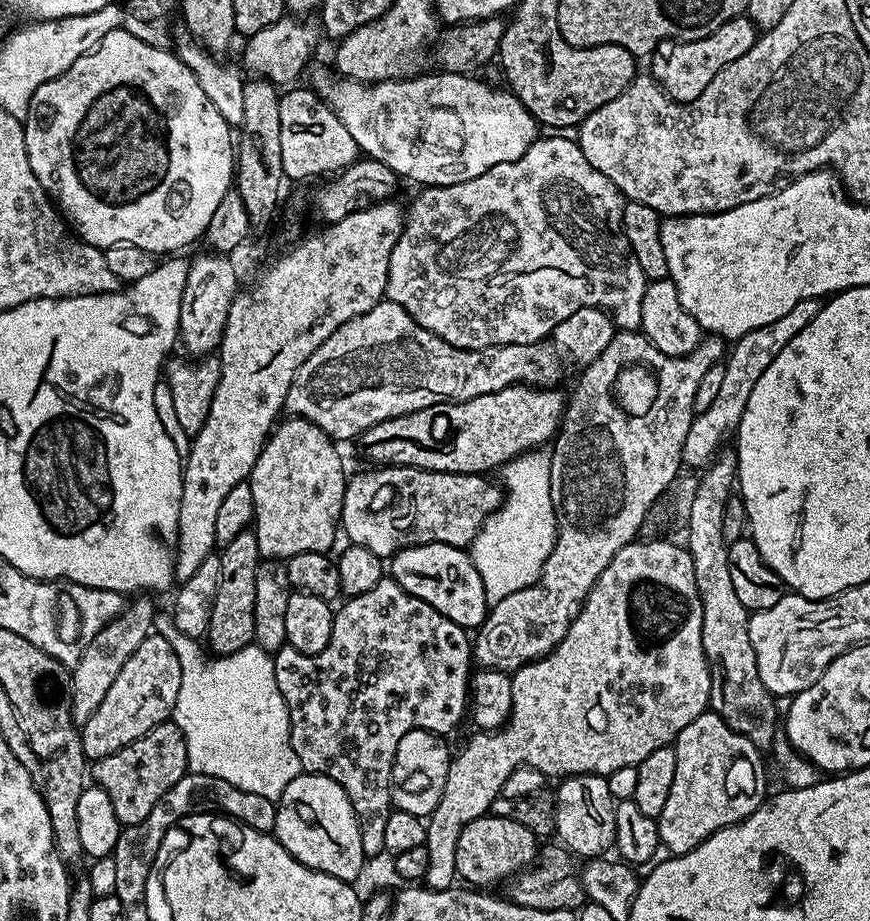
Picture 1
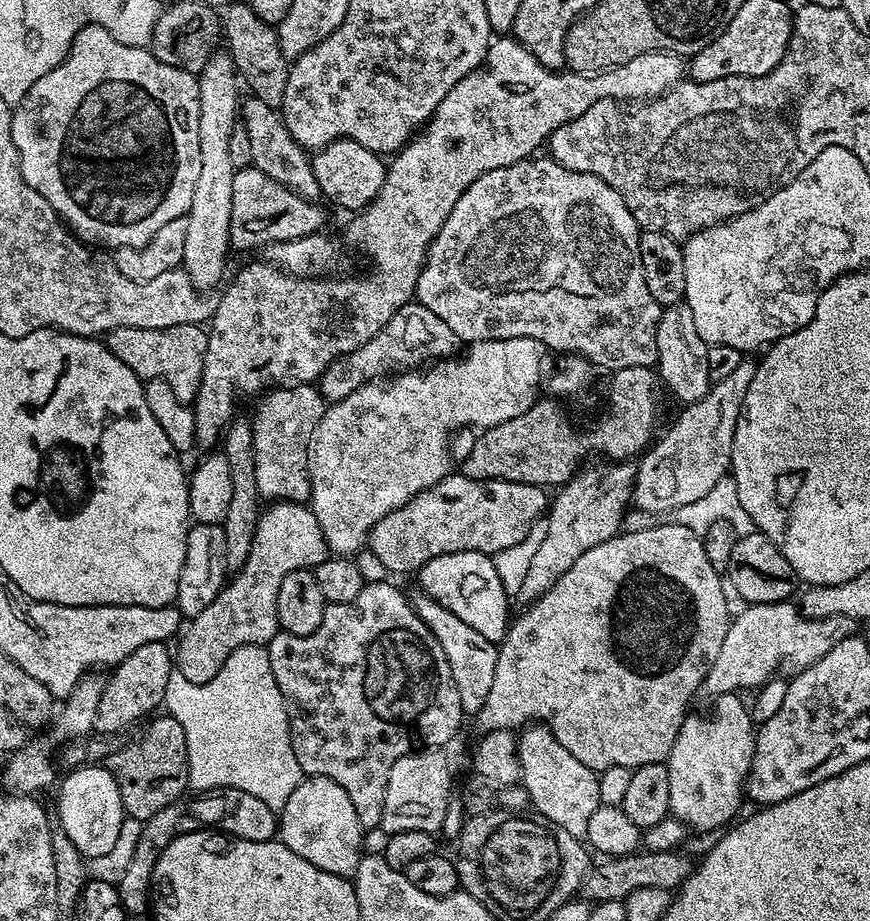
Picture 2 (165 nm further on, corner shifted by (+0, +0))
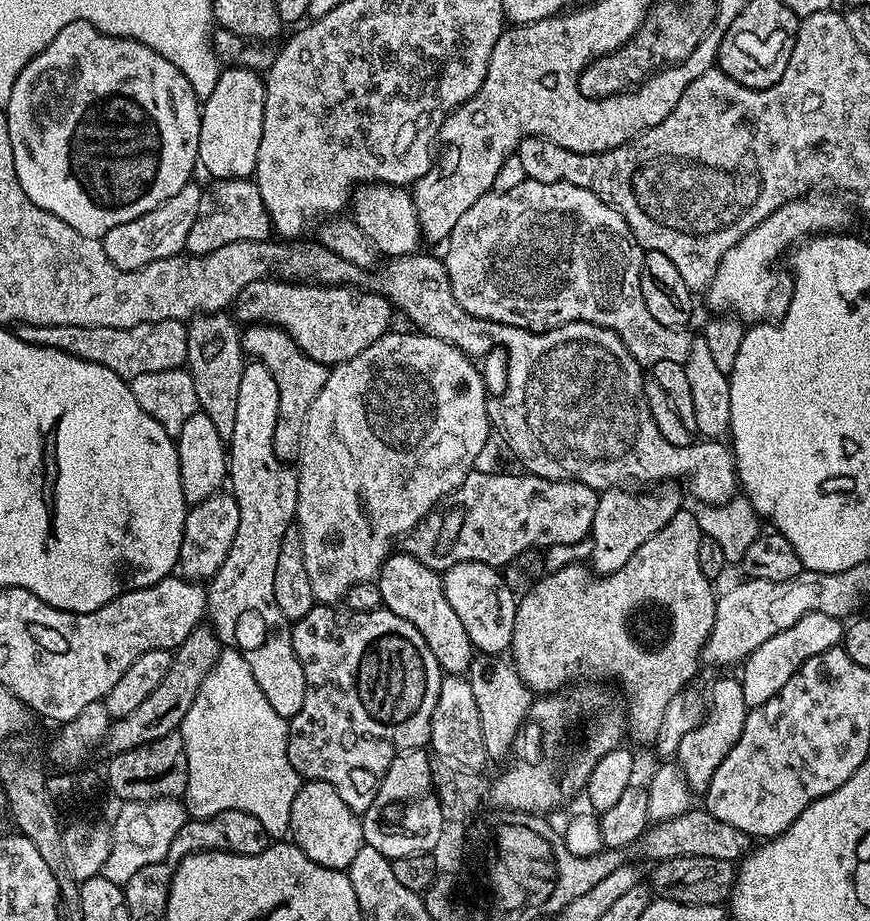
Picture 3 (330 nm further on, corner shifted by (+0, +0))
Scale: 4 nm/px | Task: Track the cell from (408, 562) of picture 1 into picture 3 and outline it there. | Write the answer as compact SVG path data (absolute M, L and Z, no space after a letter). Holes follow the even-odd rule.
M458 562L458 566L450 566L442 576L446 602L450 602L450 606L454 606L454 614L462 618L462 626L466 626L466 634L470 634L473 649L485 656L507 653L514 638L518 600L505 577L500 575L491 564Z

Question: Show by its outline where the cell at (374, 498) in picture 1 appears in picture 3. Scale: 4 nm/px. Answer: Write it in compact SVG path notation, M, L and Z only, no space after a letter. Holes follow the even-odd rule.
M473 470L418 526L402 540L402 551L418 558L422 566L430 566L435 572L445 573L458 562L482 562L493 568L503 569L503 564L519 558L531 548L552 548L555 544L580 544L589 539L594 526L594 510L598 510L600 492L580 484L576 480L547 480L527 474L507 476L504 472L480 472Z

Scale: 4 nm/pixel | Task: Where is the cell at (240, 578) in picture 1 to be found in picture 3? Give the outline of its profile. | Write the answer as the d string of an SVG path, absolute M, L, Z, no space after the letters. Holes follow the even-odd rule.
M227 311L197 314L187 321L187 370L194 378L194 394L199 411L214 422L218 434L226 442L234 434L234 414L238 407L238 386L246 363L244 347L240 345L241 329Z

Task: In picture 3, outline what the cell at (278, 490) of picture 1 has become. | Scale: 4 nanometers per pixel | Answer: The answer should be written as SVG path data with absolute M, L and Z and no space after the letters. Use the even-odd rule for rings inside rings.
M250 324L243 329L240 345L253 361L262 363L270 374L274 374L274 382L278 386L278 410L274 426L274 454L278 460L292 462L300 455L302 442L302 426L306 413L310 410L310 402L318 398L322 386L326 386L329 365L310 358L277 324Z

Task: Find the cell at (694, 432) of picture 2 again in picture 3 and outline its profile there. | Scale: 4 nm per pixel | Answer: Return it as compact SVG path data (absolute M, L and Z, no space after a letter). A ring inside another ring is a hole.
M617 486L600 492L598 510L594 510L594 526L590 537L592 544L591 567L597 573L607 574L614 570L622 570L626 562L646 542L646 538L654 538L674 514L681 511L680 492L676 486L656 486L651 490L629 490Z

